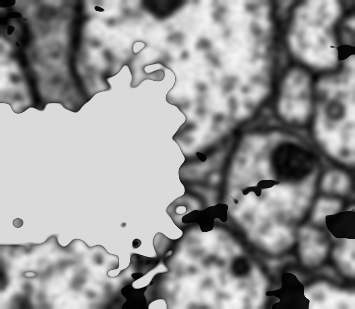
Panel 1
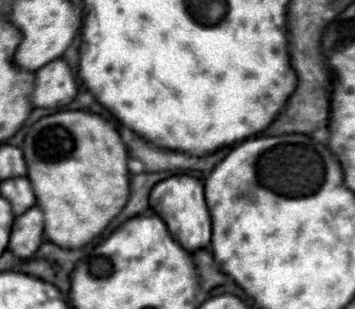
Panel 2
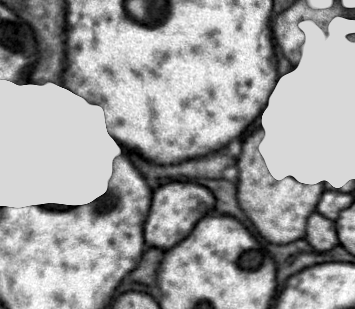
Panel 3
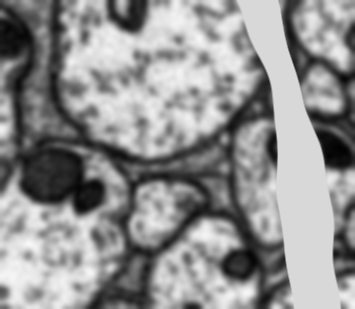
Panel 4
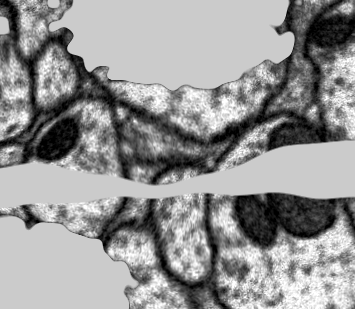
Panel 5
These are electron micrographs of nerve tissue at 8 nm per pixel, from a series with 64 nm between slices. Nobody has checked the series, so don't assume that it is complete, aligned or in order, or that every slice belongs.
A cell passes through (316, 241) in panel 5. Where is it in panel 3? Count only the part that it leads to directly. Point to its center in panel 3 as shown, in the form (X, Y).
(70, 235)

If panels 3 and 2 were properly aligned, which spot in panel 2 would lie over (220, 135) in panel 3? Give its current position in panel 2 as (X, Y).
(141, 124)

